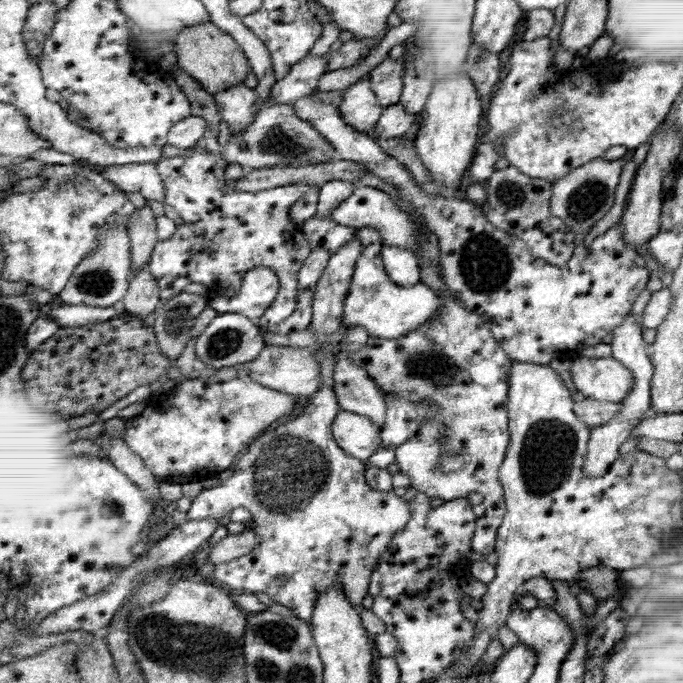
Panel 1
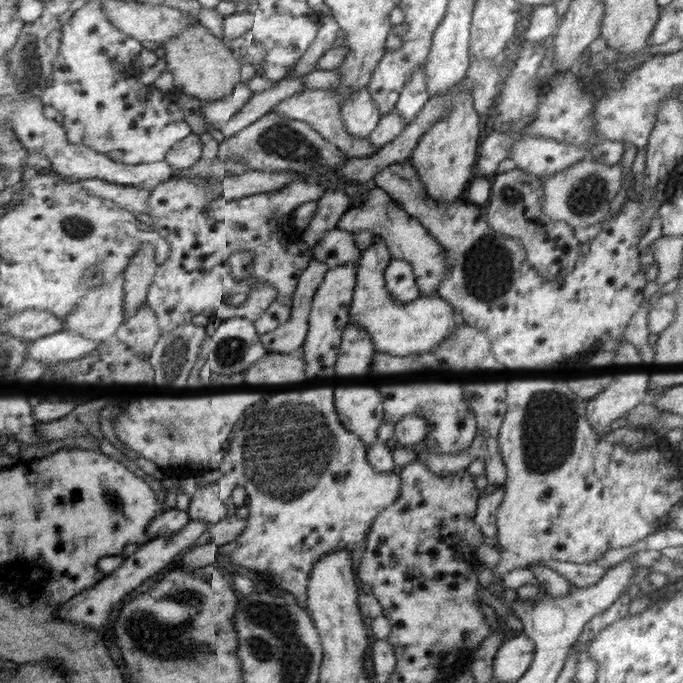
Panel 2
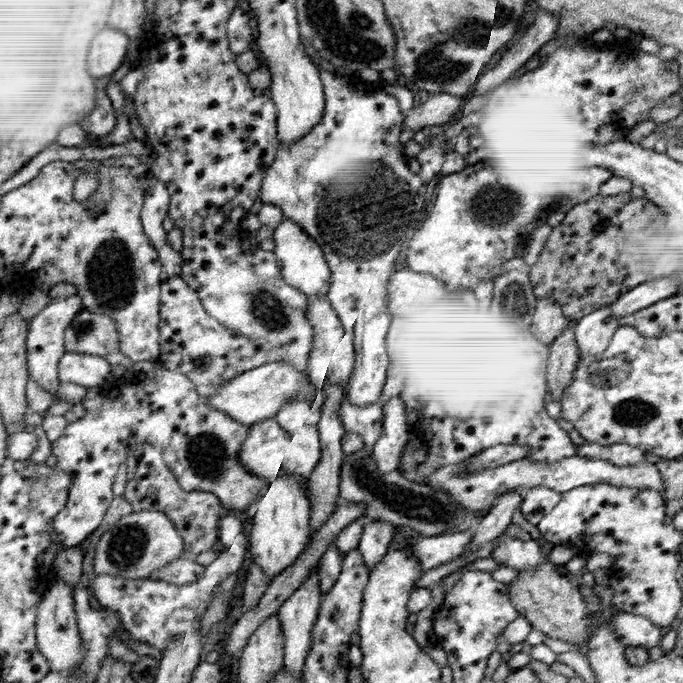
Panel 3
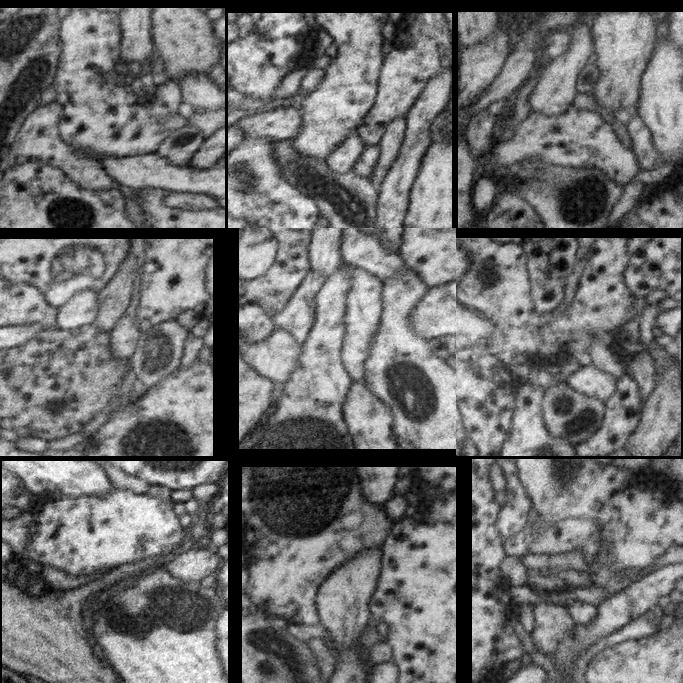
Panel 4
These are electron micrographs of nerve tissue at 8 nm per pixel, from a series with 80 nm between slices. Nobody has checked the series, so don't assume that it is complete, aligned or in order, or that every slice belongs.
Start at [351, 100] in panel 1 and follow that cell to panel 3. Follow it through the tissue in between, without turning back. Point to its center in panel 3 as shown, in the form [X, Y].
[377, 534]

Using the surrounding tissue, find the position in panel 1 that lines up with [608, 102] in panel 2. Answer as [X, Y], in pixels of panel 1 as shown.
[607, 103]

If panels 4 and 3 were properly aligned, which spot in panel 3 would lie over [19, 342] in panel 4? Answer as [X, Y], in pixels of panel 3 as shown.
[649, 283]

